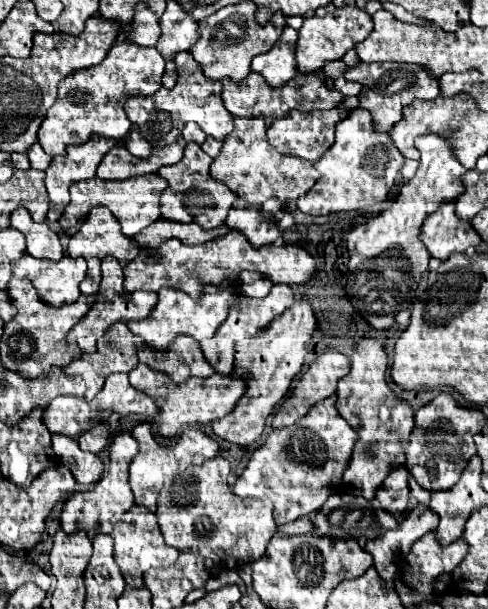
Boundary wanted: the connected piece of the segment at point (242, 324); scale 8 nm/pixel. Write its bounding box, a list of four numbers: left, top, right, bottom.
[199,285,294,375]

